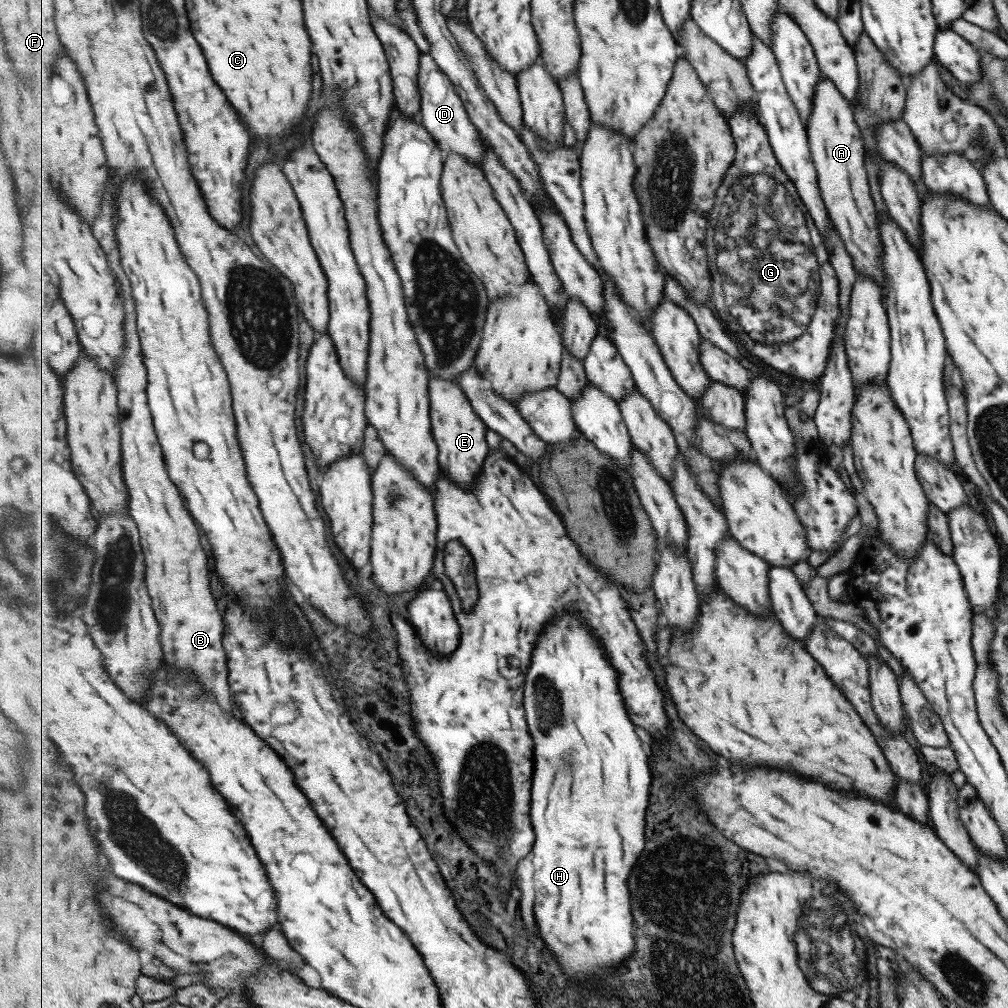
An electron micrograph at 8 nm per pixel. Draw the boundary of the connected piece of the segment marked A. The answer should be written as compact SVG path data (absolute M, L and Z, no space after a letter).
M819 75L813 85L811 113L807 119L806 141L816 175L820 197L836 234L851 258L856 274L871 277L881 290L885 287L885 275L878 268L881 242L876 230L876 212L863 168L863 139L855 123L850 102L834 86L834 81Z

